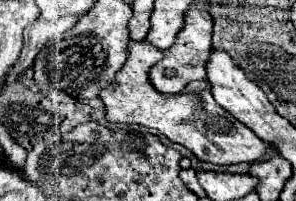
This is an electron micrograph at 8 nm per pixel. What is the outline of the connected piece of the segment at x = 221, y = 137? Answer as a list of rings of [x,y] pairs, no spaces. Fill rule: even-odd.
[[[146,39],[128,43],[128,59],[122,65],[122,71],[116,73],[114,85],[100,91],[100,99],[104,103],[106,121],[118,125],[142,125],[150,129],[158,129],[172,143],[180,143],[190,149],[200,161],[216,163],[216,165],[232,165],[232,163],[254,163],[258,161],[266,149],[270,147],[258,135],[254,135],[244,123],[238,123],[226,109],[218,107],[214,97],[210,95],[210,83],[194,81],[190,87],[184,87],[182,93],[164,95],[152,87],[148,81],[148,65],[156,65],[162,59],[162,51],[148,43]]]

